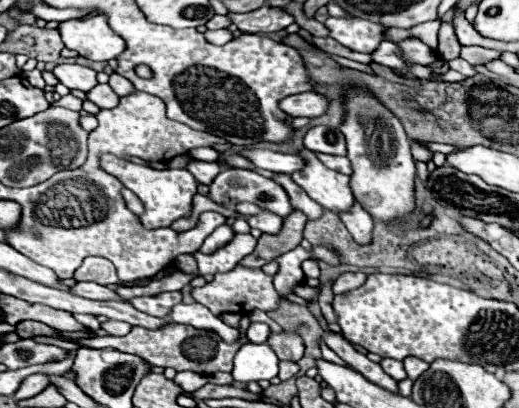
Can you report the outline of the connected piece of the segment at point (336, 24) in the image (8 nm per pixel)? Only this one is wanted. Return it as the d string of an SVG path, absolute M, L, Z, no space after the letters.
M330 17L324 23L330 29L330 37L338 43L350 47L352 51L372 53L384 39L384 27L380 23L370 23L366 19L336 19Z

